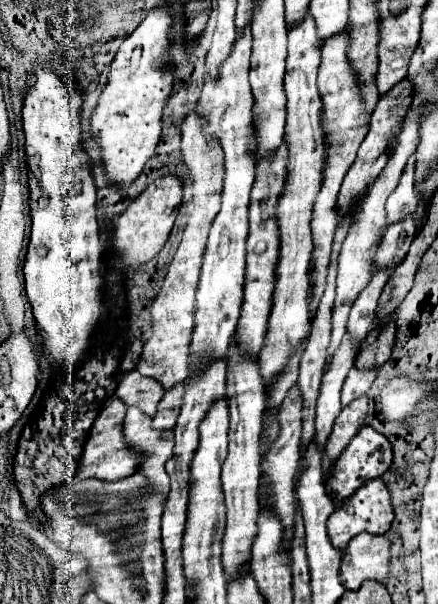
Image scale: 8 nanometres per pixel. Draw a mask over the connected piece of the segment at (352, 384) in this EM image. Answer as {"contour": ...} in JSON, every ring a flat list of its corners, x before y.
{"contour":[[350,369,346,381,344,381,344,387,342,387,342,407,350,405,354,399,362,397,368,393,370,385,374,383,376,379,376,369,372,371,360,371,360,369]]}

